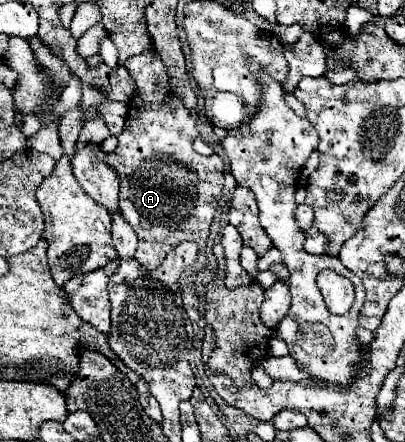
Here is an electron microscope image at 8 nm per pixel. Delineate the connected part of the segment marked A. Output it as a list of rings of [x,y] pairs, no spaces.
[[[154,49],[130,57],[124,67],[134,77],[138,91],[132,101],[128,101],[128,117],[124,131],[118,137],[118,147],[106,157],[106,161],[120,175],[120,209],[138,235],[138,249],[134,253],[134,259],[144,269],[156,269],[180,241],[194,241],[200,251],[204,249],[224,187],[224,163],[218,155],[204,157],[192,149],[192,141],[198,135],[198,113],[186,109],[184,103],[170,91],[166,69]]]

